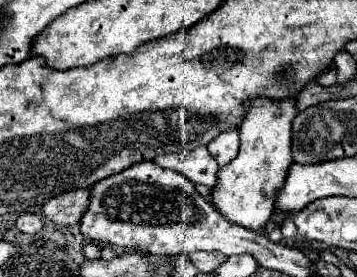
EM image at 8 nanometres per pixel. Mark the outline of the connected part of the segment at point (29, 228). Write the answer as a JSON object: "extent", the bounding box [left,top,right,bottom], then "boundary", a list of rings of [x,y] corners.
{"extent":[17,212,43,234],"boundary":[[[25,212],[25,214],[21,214],[21,216],[17,218],[17,228],[19,228],[21,232],[25,232],[25,234],[37,234],[37,232],[43,228],[43,222],[41,222],[41,218],[39,218],[37,214]]]}

